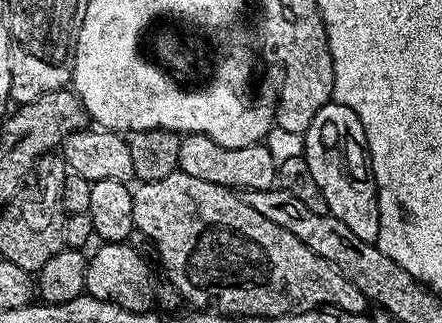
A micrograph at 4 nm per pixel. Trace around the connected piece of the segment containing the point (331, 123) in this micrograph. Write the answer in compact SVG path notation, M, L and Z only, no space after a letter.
M331 100L324 104L324 108L320 108L320 112L316 112L316 116L312 116L312 124L308 124L304 139L304 156L308 160L308 168L312 168L312 177L316 179L316 184L320 184L327 211L333 214L336 220L340 220L340 224L345 224L354 235L360 236L360 240L377 243L380 232L378 189L374 183L374 175L370 172L370 155L366 148L364 124L360 124L356 112Z

